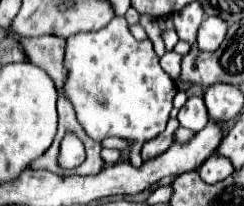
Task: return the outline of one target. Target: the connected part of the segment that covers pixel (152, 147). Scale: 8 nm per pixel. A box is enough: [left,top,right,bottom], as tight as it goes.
[141,118,179,160]

